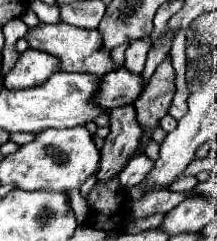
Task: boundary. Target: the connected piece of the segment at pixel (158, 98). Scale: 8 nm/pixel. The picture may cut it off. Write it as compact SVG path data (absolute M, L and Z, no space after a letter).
M171 54L157 66L155 74L151 76L145 92L141 94L141 98L137 98L135 102L135 110L137 110L137 120L141 124L143 138L141 138L141 146L137 150L143 152L147 138L151 136L149 130L155 128L159 124L159 120L167 114L171 100L175 96L175 68L171 64Z

